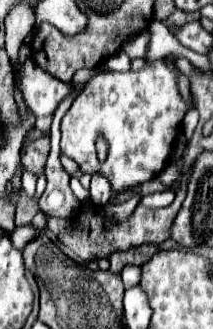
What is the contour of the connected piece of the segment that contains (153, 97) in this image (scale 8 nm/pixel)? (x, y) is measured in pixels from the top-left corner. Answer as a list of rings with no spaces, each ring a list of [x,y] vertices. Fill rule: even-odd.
[[[148,31],[135,35],[129,39],[121,50],[124,51],[131,59],[145,59],[146,67],[142,71],[128,71],[128,73],[98,73],[96,77],[92,77],[84,89],[80,91],[80,95],[72,101],[72,107],[66,111],[66,115],[62,117],[62,153],[68,155],[70,159],[74,159],[76,163],[80,163],[80,169],[84,173],[104,173],[110,183],[112,183],[112,195],[118,191],[124,191],[132,185],[144,183],[154,179],[166,165],[170,153],[172,153],[172,145],[180,133],[180,125],[182,125],[182,117],[188,111],[188,105],[182,101],[178,87],[176,87],[176,75],[164,65],[164,61],[150,61],[146,59],[146,50],[148,46]],[[104,137],[104,141],[108,143],[110,151],[108,157],[104,159],[104,163],[98,161],[98,153],[96,153],[96,139]]]

